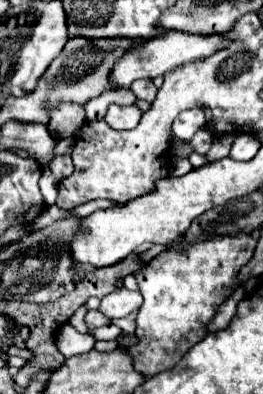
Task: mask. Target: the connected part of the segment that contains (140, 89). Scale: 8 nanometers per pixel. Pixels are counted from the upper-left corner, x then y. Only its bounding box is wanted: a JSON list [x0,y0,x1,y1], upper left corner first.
[130,78,158,102]

